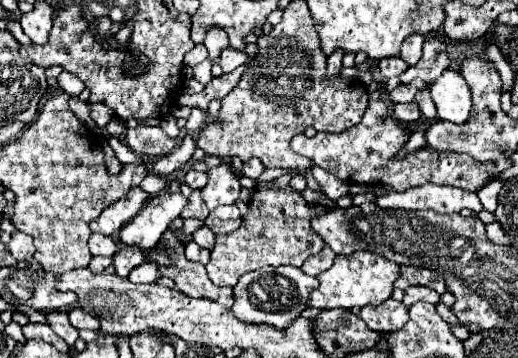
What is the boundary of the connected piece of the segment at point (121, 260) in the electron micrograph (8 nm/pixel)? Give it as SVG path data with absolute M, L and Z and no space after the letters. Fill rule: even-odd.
M125 247L115 253L115 269L121 277L127 277L135 267L139 267L145 261L145 255L141 249Z

